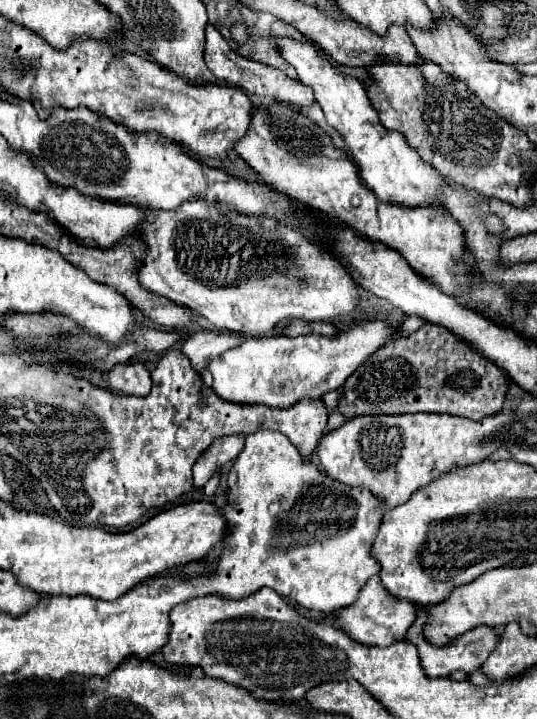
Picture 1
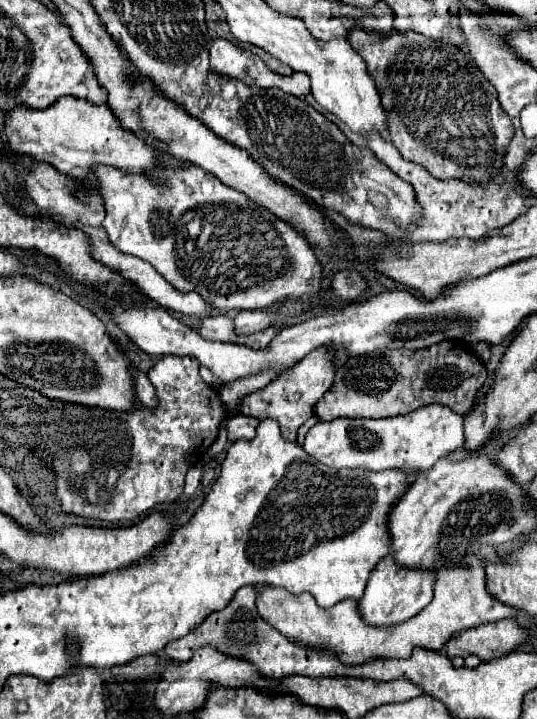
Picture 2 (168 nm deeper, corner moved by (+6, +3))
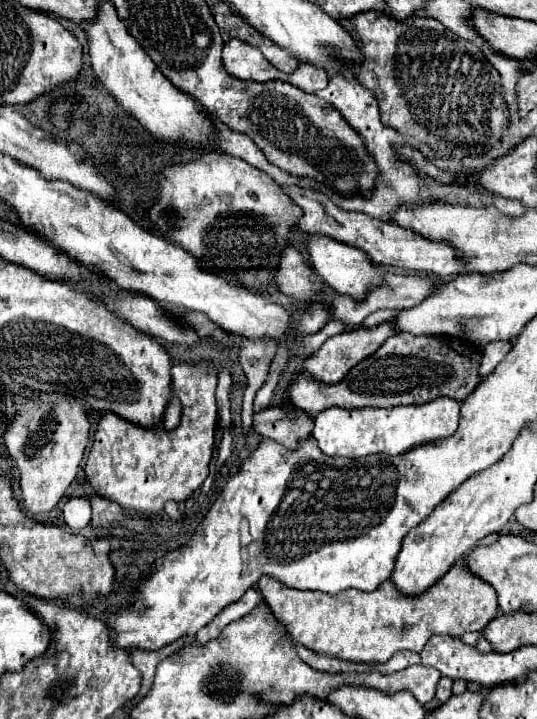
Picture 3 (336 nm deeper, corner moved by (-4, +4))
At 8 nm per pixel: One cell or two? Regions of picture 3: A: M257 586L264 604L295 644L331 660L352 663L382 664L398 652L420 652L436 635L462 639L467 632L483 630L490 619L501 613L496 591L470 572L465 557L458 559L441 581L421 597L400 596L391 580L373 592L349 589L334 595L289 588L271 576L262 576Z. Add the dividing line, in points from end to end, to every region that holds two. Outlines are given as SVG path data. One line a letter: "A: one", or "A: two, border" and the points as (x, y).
A: one

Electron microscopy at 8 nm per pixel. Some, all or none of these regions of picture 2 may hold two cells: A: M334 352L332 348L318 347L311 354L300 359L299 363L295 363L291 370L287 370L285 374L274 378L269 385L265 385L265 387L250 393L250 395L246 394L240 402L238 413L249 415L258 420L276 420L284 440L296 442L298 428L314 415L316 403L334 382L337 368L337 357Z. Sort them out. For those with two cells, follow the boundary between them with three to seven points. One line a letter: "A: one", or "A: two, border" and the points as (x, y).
A: one

